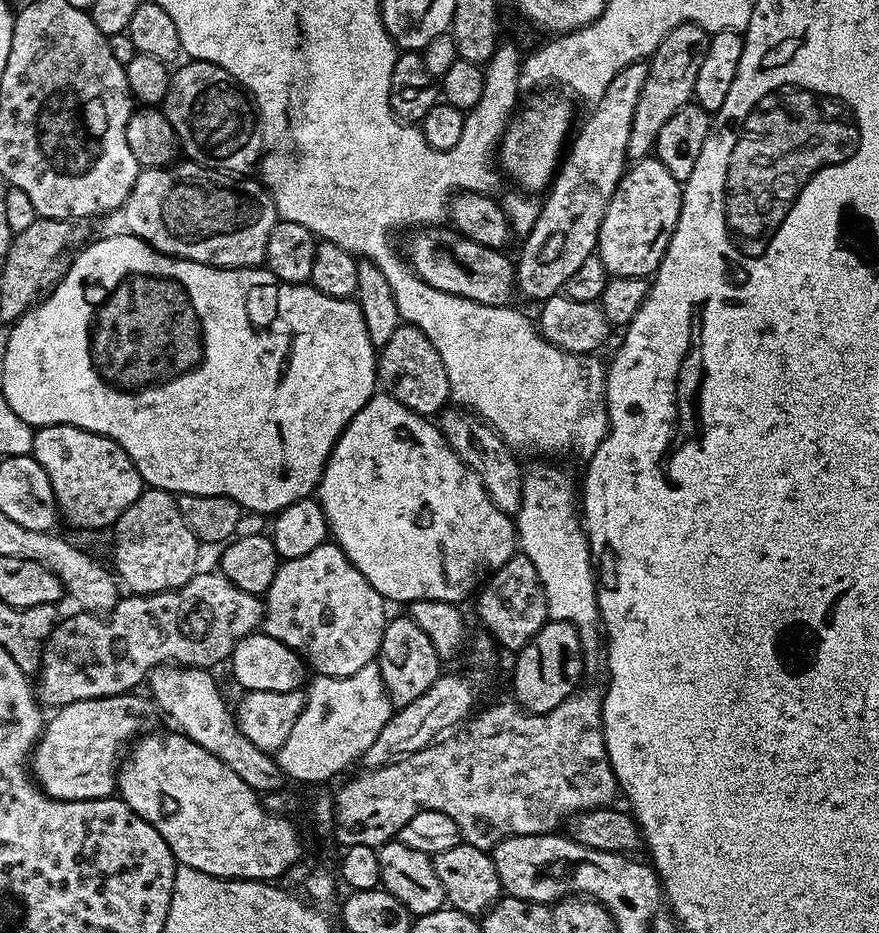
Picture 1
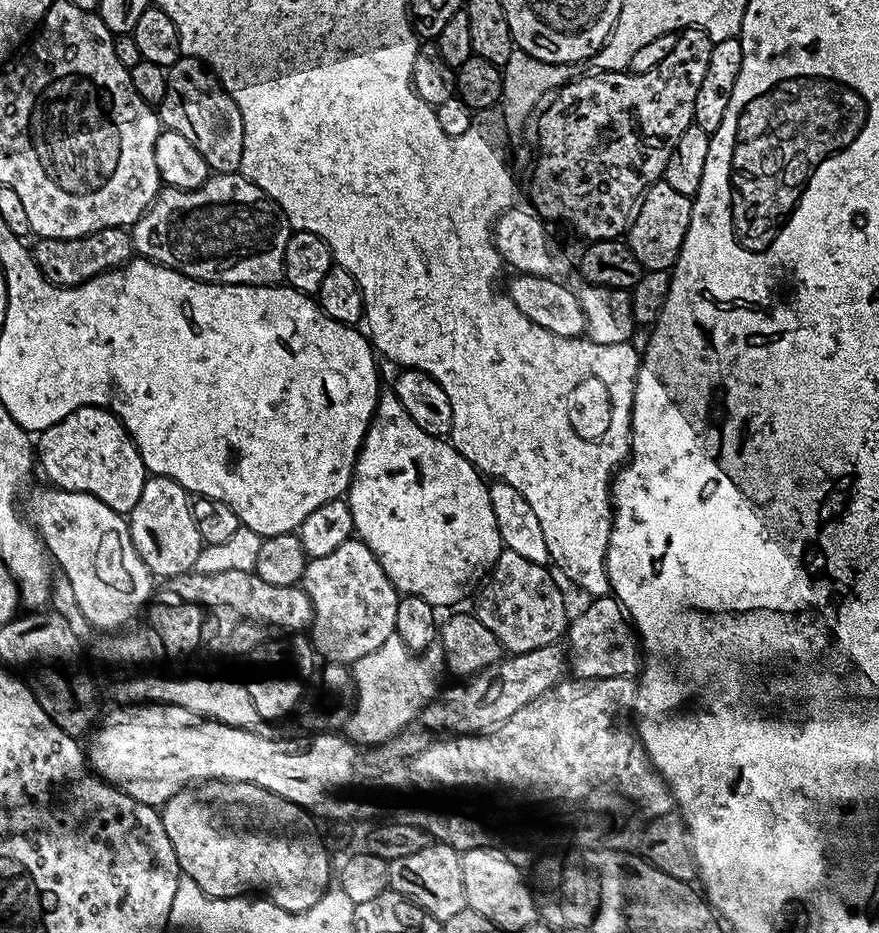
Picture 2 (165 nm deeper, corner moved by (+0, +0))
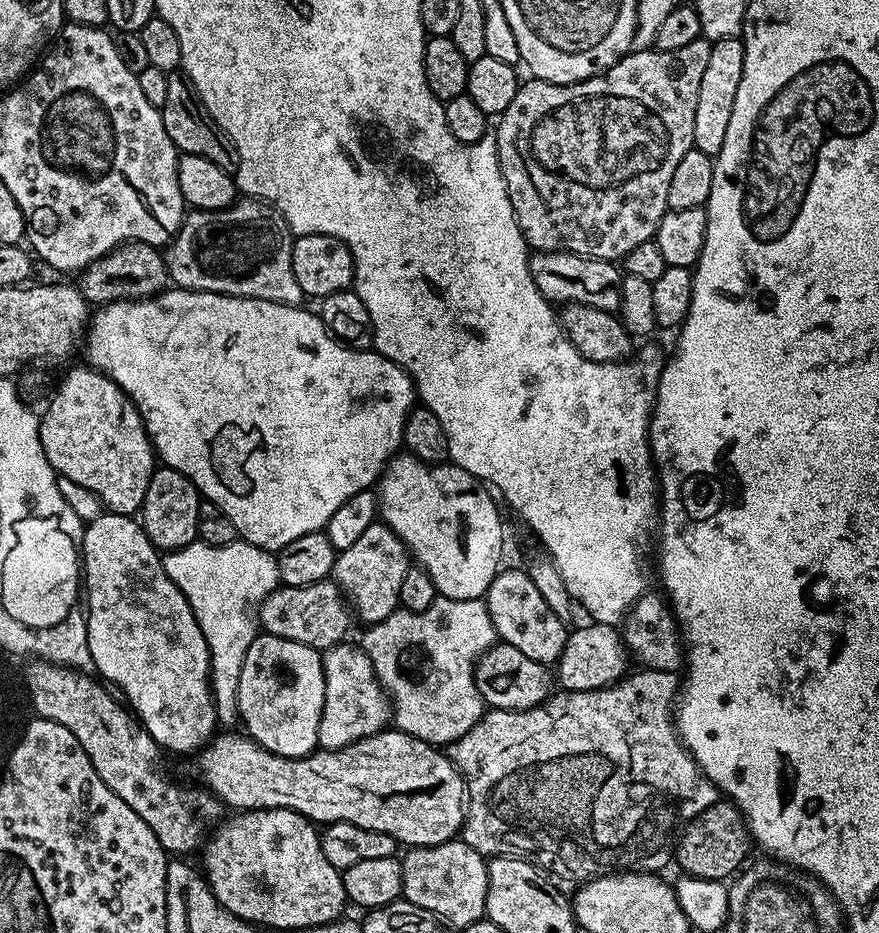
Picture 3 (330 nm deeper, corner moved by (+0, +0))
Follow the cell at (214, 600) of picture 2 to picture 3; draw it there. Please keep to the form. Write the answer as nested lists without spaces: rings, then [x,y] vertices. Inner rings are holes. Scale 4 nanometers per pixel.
[[[319,580],[310,586],[275,588],[260,604],[258,624],[267,635],[290,638],[317,650],[327,650],[349,639],[348,627],[354,624],[350,605],[335,580]]]

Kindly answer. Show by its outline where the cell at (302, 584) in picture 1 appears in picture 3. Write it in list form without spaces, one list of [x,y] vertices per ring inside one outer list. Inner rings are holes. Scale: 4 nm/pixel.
[[[383,522],[371,524],[350,546],[350,550],[338,553],[332,567],[331,579],[335,580],[340,591],[344,593],[351,611],[361,625],[377,624],[400,607],[400,591],[402,578],[406,578],[406,570],[410,567],[410,553],[407,546],[394,534],[394,530]]]

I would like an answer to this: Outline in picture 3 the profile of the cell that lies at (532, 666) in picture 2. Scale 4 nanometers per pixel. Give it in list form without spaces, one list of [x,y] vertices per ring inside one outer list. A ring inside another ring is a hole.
[[[587,622],[581,628],[572,628],[566,638],[565,648],[554,664],[554,680],[563,691],[585,692],[617,684],[629,675],[630,653],[623,635],[613,625]]]

